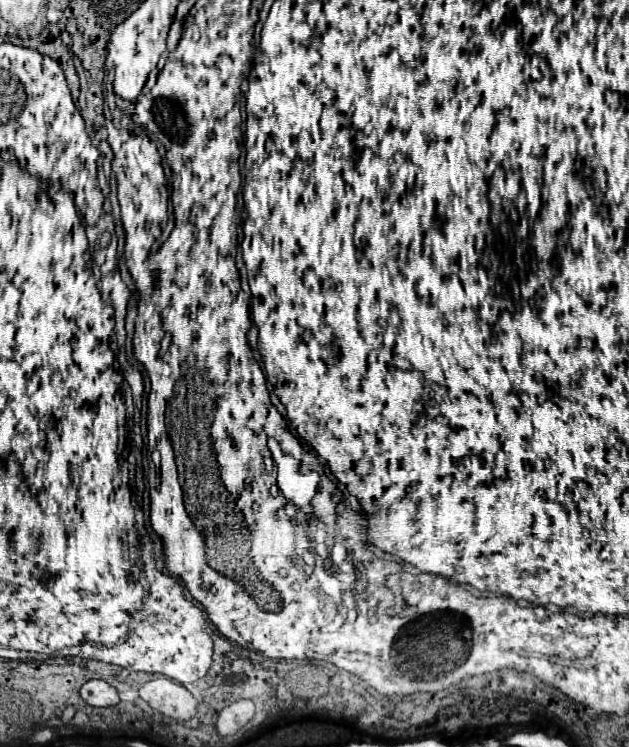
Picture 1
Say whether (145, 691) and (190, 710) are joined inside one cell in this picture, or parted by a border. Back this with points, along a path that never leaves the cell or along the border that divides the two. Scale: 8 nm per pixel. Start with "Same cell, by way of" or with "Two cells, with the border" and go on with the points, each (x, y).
Same cell, by way of (168, 701)

